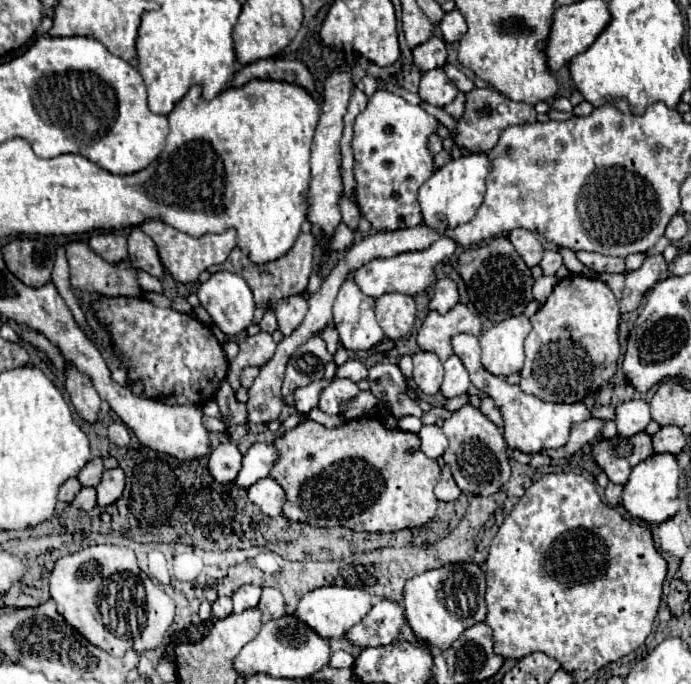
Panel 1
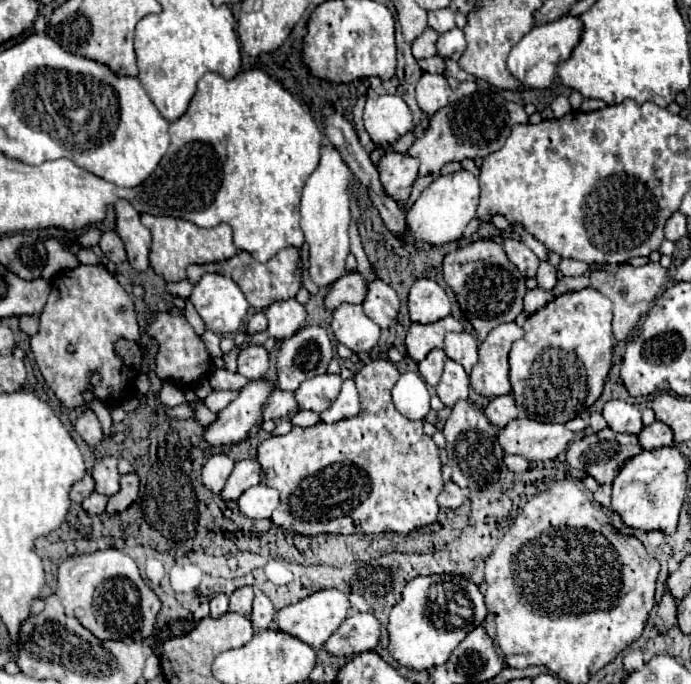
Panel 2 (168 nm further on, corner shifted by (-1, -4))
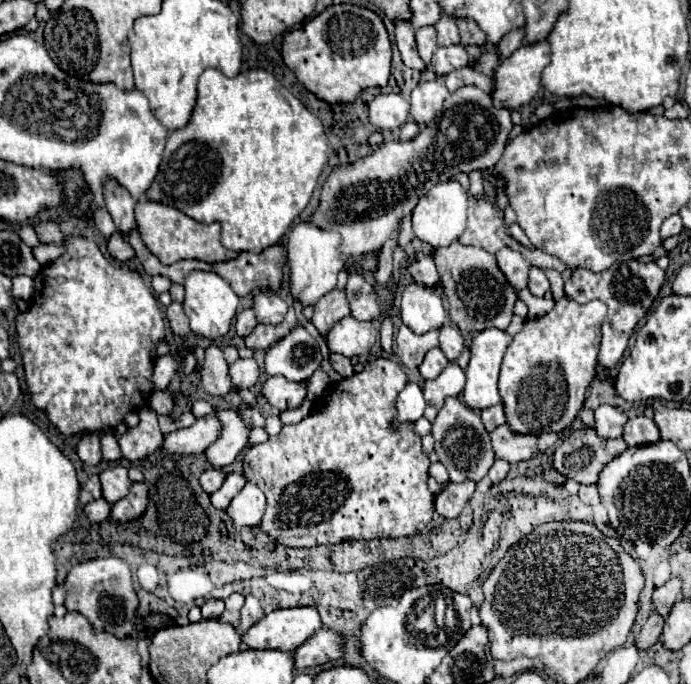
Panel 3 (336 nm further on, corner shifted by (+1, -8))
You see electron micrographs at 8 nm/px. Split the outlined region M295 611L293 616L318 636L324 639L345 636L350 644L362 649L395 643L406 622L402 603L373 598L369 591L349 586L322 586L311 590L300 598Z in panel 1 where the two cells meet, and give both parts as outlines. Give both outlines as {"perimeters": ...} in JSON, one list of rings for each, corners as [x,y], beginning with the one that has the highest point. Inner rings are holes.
{"perimeters":[[[[322,586],[307,592],[300,598],[293,616],[296,616],[298,620],[301,620],[308,628],[324,639],[342,637],[366,616],[372,608],[373,599],[369,591],[360,588]]],[[[374,598],[372,608],[366,616],[346,632],[345,639],[360,648],[384,646],[393,644],[398,637],[399,632],[403,629],[405,623],[405,608],[402,603],[390,602],[390,600]]]]}

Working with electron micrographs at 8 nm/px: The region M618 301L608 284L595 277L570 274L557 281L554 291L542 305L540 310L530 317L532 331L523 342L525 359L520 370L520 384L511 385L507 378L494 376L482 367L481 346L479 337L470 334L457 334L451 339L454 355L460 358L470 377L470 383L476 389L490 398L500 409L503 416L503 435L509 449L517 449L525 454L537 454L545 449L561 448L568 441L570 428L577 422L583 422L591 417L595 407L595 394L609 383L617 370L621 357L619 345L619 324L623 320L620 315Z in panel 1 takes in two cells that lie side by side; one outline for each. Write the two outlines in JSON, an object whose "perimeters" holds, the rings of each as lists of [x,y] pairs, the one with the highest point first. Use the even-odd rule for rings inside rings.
{"perimeters":[[[[571,273],[557,281],[545,304],[529,319],[532,331],[523,342],[525,359],[519,372],[520,384],[517,384],[522,392],[549,403],[574,404],[595,395],[605,383],[609,383],[621,357],[618,340],[619,324],[623,319],[618,303],[608,284],[595,277]]],[[[457,334],[451,339],[454,355],[460,358],[470,377],[470,383],[476,389],[490,398],[500,409],[503,416],[503,435],[509,449],[517,449],[525,454],[537,454],[545,449],[561,448],[568,441],[570,428],[577,422],[583,422],[591,417],[591,410],[595,407],[595,395],[588,396],[584,401],[574,404],[549,403],[537,396],[525,394],[518,385],[506,382],[507,378],[494,376],[482,367],[481,346],[479,337],[470,334]]]]}

